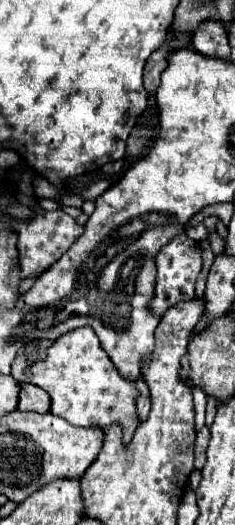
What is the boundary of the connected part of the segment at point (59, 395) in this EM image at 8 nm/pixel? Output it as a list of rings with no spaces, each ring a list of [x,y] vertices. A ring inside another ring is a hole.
[[[76,328],[60,336],[50,348],[48,358],[34,364],[28,370],[32,374],[30,384],[40,386],[50,396],[50,412],[64,418],[72,426],[84,428],[110,428],[118,424],[122,428],[122,444],[128,446],[132,434],[138,426],[136,398],[138,390],[134,382],[126,382],[114,364],[110,364],[108,354],[102,350],[98,336],[90,328]]]

